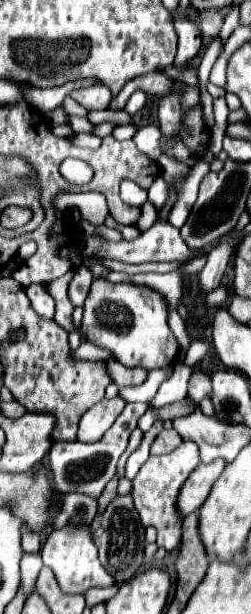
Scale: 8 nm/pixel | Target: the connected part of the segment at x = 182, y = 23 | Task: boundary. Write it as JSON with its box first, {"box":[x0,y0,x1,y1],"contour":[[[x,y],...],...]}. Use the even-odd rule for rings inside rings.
{"box":[174,17,202,65],"contour":[[[180,17],[176,23],[176,33],[178,33],[178,55],[174,65],[184,65],[188,63],[192,57],[196,57],[196,53],[200,51],[202,45],[202,37],[200,31],[194,23],[190,23],[186,17]]]}

